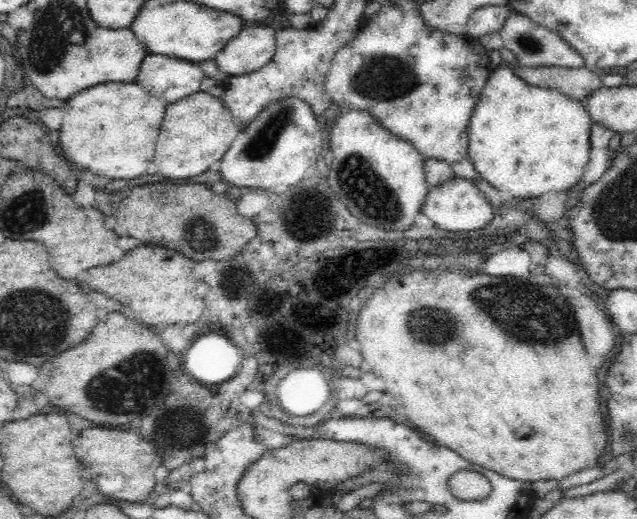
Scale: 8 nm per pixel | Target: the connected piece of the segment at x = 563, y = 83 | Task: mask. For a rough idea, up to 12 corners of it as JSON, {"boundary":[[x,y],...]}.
{"boundary":[[512,65],[531,86],[583,100],[602,84],[594,69]]}

